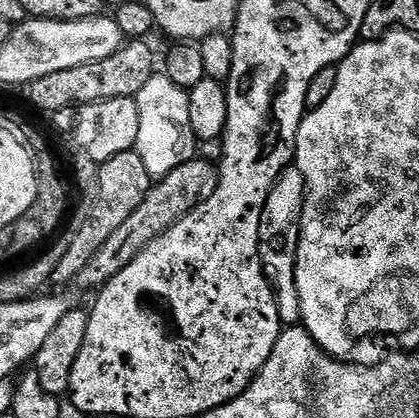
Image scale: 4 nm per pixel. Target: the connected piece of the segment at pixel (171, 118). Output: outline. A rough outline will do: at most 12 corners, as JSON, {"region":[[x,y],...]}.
{"region":[[165,73],[138,91],[133,149],[158,181],[196,158],[191,96]]}

